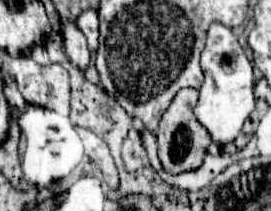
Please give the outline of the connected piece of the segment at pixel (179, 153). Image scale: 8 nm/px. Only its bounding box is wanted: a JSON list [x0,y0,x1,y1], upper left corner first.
[156,88,210,174]

